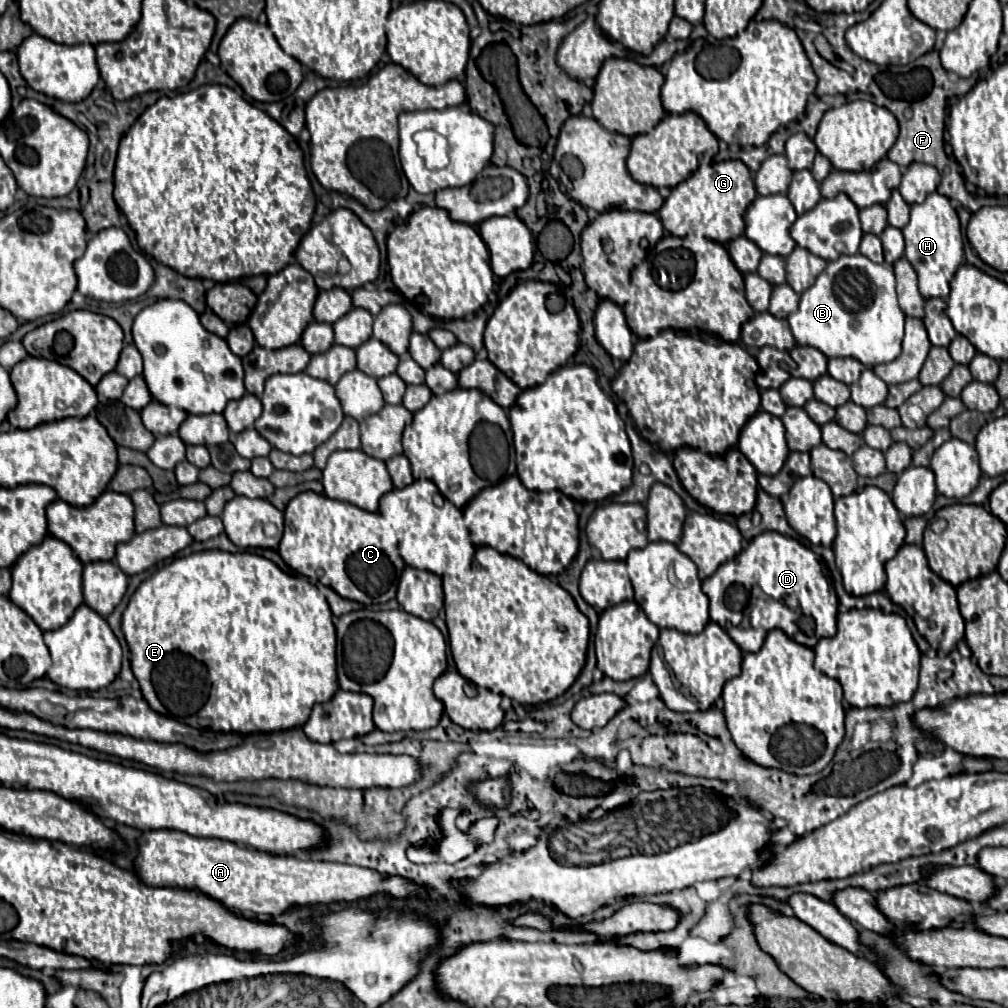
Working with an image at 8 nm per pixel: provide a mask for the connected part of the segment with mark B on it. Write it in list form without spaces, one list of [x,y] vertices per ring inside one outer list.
[[[863,254],[839,256],[837,260],[829,262],[827,268],[817,276],[813,286],[809,286],[805,292],[801,292],[799,308],[787,320],[789,320],[791,332],[797,340],[797,344],[813,346],[813,348],[821,350],[827,358],[851,356],[851,358],[857,358],[859,362],[863,362],[865,366],[875,366],[881,362],[895,360],[901,352],[905,314],[897,304],[893,270],[885,268],[883,264],[871,262]]]

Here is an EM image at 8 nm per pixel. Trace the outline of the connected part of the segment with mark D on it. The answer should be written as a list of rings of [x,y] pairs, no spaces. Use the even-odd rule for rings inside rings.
[[[761,532],[755,540],[749,540],[747,546],[735,558],[723,562],[715,574],[703,580],[703,592],[709,596],[709,614],[711,620],[717,622],[745,652],[755,652],[761,648],[765,634],[773,628],[783,630],[791,640],[813,648],[819,638],[835,636],[835,618],[837,618],[837,594],[833,582],[827,578],[819,556],[809,548],[803,546],[799,540],[789,536],[779,536],[779,532]],[[801,618],[811,618],[815,628],[811,634],[803,632],[799,626]]]

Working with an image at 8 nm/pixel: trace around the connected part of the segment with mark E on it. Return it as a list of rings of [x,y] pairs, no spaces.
[[[203,550],[183,558],[175,558],[171,564],[157,570],[151,578],[147,578],[131,596],[123,620],[121,620],[123,636],[131,650],[131,668],[141,686],[143,698],[149,702],[153,710],[163,716],[171,716],[179,722],[185,722],[193,728],[209,728],[215,732],[237,732],[237,734],[253,734],[253,732],[275,732],[287,730],[295,726],[303,726],[311,714],[313,704],[327,702],[339,688],[337,670],[335,670],[335,626],[333,614],[325,600],[325,596],[303,576],[285,574],[271,560],[251,554],[251,552],[223,552],[223,550]]]

